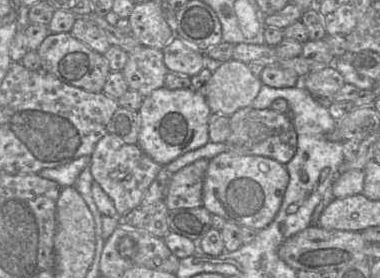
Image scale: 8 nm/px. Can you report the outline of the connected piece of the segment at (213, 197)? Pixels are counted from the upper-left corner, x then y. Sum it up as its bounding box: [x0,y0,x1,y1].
[203,152,288,231]

